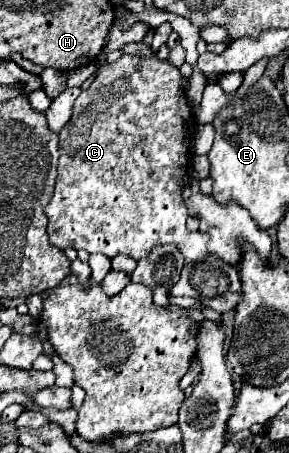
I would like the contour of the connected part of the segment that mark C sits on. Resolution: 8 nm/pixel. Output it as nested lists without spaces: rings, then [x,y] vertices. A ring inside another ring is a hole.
[[[123,55],[99,69],[93,83],[77,97],[73,115],[59,133],[59,175],[53,197],[45,207],[51,245],[103,253],[109,259],[127,255],[135,261],[145,259],[157,245],[175,245],[187,265],[201,263],[209,239],[207,233],[187,229],[185,219],[189,213],[181,195],[187,183],[193,131],[195,119],[181,89],[181,73],[169,61],[159,61],[155,55],[151,59]]]

